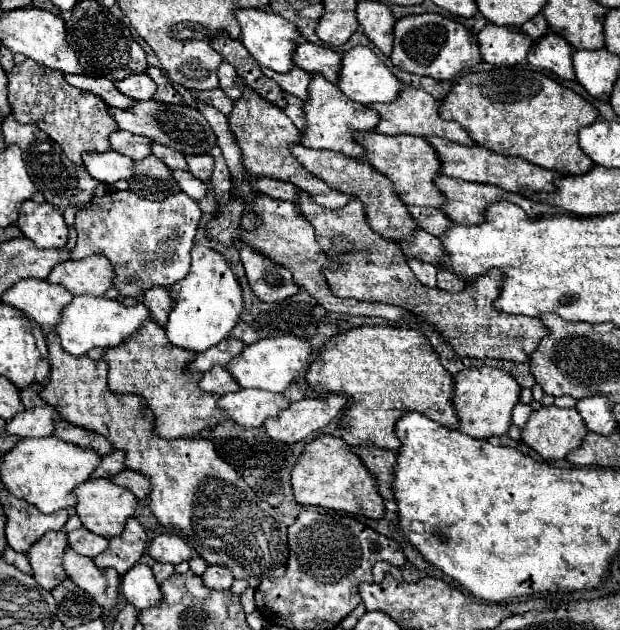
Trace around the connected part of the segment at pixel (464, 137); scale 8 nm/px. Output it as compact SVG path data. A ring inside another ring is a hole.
M404 89L402 95L396 99L396 103L376 103L372 105L374 111L380 113L380 123L376 125L374 131L378 133L386 133L386 135L420 135L420 137L442 137L442 139L448 139L448 141L456 141L460 145L474 145L474 141L468 137L468 133L462 129L460 123L456 121L444 121L438 113L438 101L422 91L422 89Z

